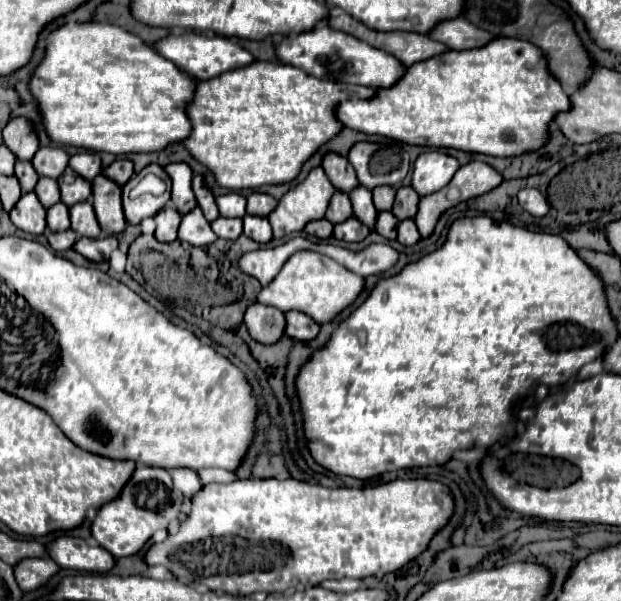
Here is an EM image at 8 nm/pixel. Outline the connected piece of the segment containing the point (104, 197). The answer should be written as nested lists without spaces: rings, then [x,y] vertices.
[[[97,175],[91,181],[91,187],[91,203],[101,229],[121,233],[125,229],[125,217],[121,211],[121,187],[103,175]]]

